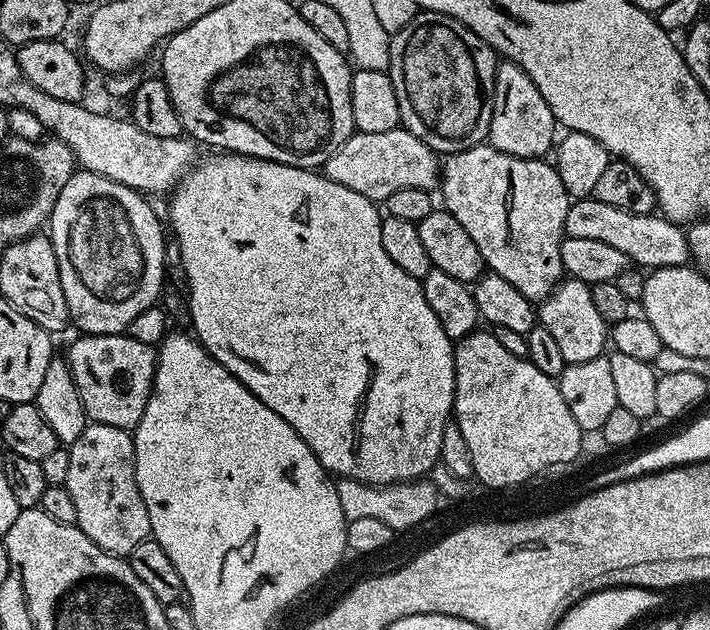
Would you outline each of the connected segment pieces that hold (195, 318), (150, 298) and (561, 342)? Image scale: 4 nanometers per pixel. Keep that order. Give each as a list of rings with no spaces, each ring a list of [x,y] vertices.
[[[224,152],[224,153],[223,153],[223,154],[216,154],[216,155],[214,155],[214,154],[212,154],[212,157],[210,157],[210,158],[209,158],[209,160],[204,160],[204,161],[203,161],[203,160],[204,160],[204,159],[201,159],[201,160],[200,160],[200,161],[199,161],[199,163],[197,163],[197,164],[196,164],[196,165],[195,165],[195,168],[194,168],[194,169],[193,169],[193,170],[190,170],[190,171],[188,171],[188,173],[186,173],[186,175],[184,175],[184,179],[183,179],[183,180],[181,180],[181,181],[180,181],[180,183],[179,183],[179,184],[178,184],[178,185],[177,185],[177,188],[176,188],[176,189],[175,189],[175,192],[174,192],[174,193],[173,193],[173,194],[172,194],[172,195],[171,195],[171,198],[170,198],[170,199],[172,199],[172,205],[170,205],[170,206],[169,206],[169,208],[168,208],[168,216],[169,216],[169,218],[170,218],[170,219],[172,219],[172,226],[173,226],[173,228],[170,228],[170,232],[171,232],[171,235],[172,235],[172,232],[173,232],[173,234],[174,234],[174,235],[176,235],[176,238],[174,238],[174,244],[175,244],[175,245],[176,245],[176,246],[177,246],[177,247],[179,247],[179,248],[180,248],[180,263],[179,263],[179,267],[180,267],[180,268],[181,268],[181,269],[183,269],[183,268],[184,268],[184,276],[185,276],[185,278],[186,278],[186,279],[188,279],[188,292],[187,292],[187,291],[186,291],[186,312],[189,312],[189,314],[190,314],[190,315],[192,315],[192,328],[193,328],[193,329],[192,329],[192,328],[191,328],[191,331],[192,331],[192,332],[193,332],[193,333],[194,333],[194,336],[195,336],[195,339],[197,339],[197,340],[199,340],[199,341],[200,341],[200,343],[201,343],[201,344],[203,344],[203,346],[204,346],[204,348],[205,348],[205,349],[206,349],[206,351],[208,351],[208,352],[209,352],[209,353],[210,353],[210,355],[211,355],[211,356],[213,356],[213,357],[214,357],[214,359],[215,359],[215,360],[217,360],[217,361],[218,361],[218,362],[222,362],[222,366],[226,366],[226,370],[230,370],[230,374],[234,374],[234,378],[238,378],[238,382],[242,382],[242,383],[243,383],[243,384],[244,384],[244,385],[245,385],[245,386],[247,386],[247,387],[248,387],[248,388],[249,388],[249,389],[250,389],[250,390],[251,390],[251,392],[252,392],[252,393],[254,393],[254,395],[256,395],[256,396],[257,396],[257,397],[258,397],[258,398],[259,398],[259,399],[260,399],[260,400],[261,400],[261,401],[262,401],[262,403],[263,403],[263,404],[265,404],[265,405],[266,405],[266,406],[270,406],[270,410],[274,410],[274,414],[278,414],[278,415],[279,415],[279,416],[281,416],[281,417],[282,417],[282,418],[283,418],[283,419],[284,419],[284,420],[285,420],[285,421],[286,421],[286,423],[288,423],[288,425],[290,425],[290,427],[291,427],[291,428],[292,428],[292,429],[293,429],[293,430],[295,430],[295,431],[296,431],[296,432],[297,432],[297,434],[298,434],[298,435],[300,435],[300,437],[301,437],[301,438],[302,438],[302,442],[306,442],[306,446],[310,446],[310,450],[311,450],[311,451],[312,451],[312,452],[313,452],[313,453],[314,453],[314,455],[315,455],[315,456],[316,456],[316,457],[317,457],[317,458],[318,458],[318,459],[319,459],[319,460],[320,460],[320,464],[321,464],[321,466],[323,466],[323,468],[325,468],[325,470],[326,470],[326,471],[328,471],[328,472],[329,472],[329,473],[330,473],[330,474],[331,474],[331,475],[332,475],[332,476],[333,476],[333,477],[336,477],[336,478],[343,478],[343,479],[346,479],[346,480],[357,480],[357,481],[358,481],[358,482],[362,482],[362,483],[363,483],[363,484],[399,484],[399,483],[401,483],[401,482],[411,482],[411,481],[413,481],[413,480],[418,480],[418,479],[421,479],[421,478],[424,478],[424,477],[427,477],[427,476],[428,476],[428,475],[429,475],[429,473],[431,473],[431,471],[432,471],[432,469],[433,469],[433,468],[435,468],[435,467],[437,467],[437,464],[438,464],[438,461],[439,461],[439,460],[436,460],[436,459],[438,459],[438,458],[439,458],[439,456],[440,456],[440,451],[442,451],[442,450],[443,450],[443,448],[444,448],[444,431],[446,431],[446,430],[447,430],[447,428],[448,428],[448,424],[449,424],[449,428],[450,428],[450,421],[451,421],[451,420],[452,420],[452,419],[453,419],[453,416],[454,416],[454,405],[455,405],[455,403],[456,403],[456,371],[455,371],[455,370],[454,370],[454,341],[452,341],[452,340],[451,340],[451,338],[450,338],[450,337],[449,337],[449,336],[448,336],[448,335],[447,335],[447,334],[446,334],[446,330],[442,330],[442,322],[438,322],[438,318],[437,318],[437,317],[436,317],[436,315],[434,315],[434,310],[430,310],[430,305],[428,305],[428,304],[427,304],[427,303],[426,303],[426,294],[425,294],[425,293],[424,293],[424,285],[423,285],[423,283],[421,283],[421,281],[419,281],[419,280],[416,280],[416,279],[414,279],[414,278],[413,278],[413,276],[411,276],[411,275],[410,275],[410,274],[406,274],[406,270],[401,270],[401,268],[399,268],[399,266],[394,266],[394,262],[393,262],[393,261],[392,261],[392,259],[391,259],[391,258],[389,258],[389,257],[388,257],[388,255],[386,255],[386,249],[385,249],[385,248],[383,248],[383,246],[382,246],[382,226],[381,226],[381,225],[380,225],[380,222],[381,222],[381,219],[382,219],[382,212],[381,212],[381,209],[380,209],[380,212],[379,212],[379,210],[378,210],[378,209],[376,209],[376,208],[379,208],[379,207],[377,207],[377,205],[376,205],[376,204],[375,204],[375,203],[374,203],[374,201],[373,201],[373,200],[371,200],[371,199],[370,199],[370,198],[362,198],[362,194],[357,194],[357,192],[356,192],[356,191],[354,191],[354,190],[349,190],[349,189],[348,189],[348,188],[347,188],[347,186],[342,186],[342,185],[341,185],[341,184],[339,184],[339,183],[338,183],[338,182],[334,182],[334,181],[333,181],[333,180],[331,180],[331,178],[329,178],[329,176],[326,176],[326,175],[323,175],[323,174],[321,174],[321,173],[320,173],[320,172],[319,172],[319,171],[316,171],[316,170],[313,170],[313,169],[311,169],[311,168],[295,168],[295,167],[294,167],[294,166],[290,166],[290,165],[289,165],[289,164],[279,164],[279,163],[278,163],[278,162],[274,162],[274,161],[273,161],[273,160],[259,160],[259,159],[258,159],[258,158],[254,158],[254,157],[253,157],[253,156],[239,156],[239,155],[238,155],[238,153],[236,153],[236,152]]]
[[[77,170],[73,172],[72,176],[66,182],[66,186],[62,186],[62,194],[58,194],[58,202],[54,202],[54,210],[52,211],[52,218],[50,221],[50,229],[52,228],[52,232],[50,231],[50,239],[52,245],[54,246],[54,254],[58,258],[58,274],[62,278],[62,294],[66,294],[66,306],[70,310],[70,321],[73,325],[77,324],[80,327],[79,331],[81,333],[90,335],[90,336],[119,336],[130,326],[130,322],[134,322],[134,318],[138,318],[138,314],[142,314],[142,310],[146,310],[147,308],[153,307],[161,299],[162,289],[165,287],[164,284],[164,268],[166,269],[166,261],[165,261],[165,247],[166,240],[164,240],[164,232],[166,236],[166,228],[163,228],[160,225],[160,220],[156,217],[156,212],[151,208],[150,205],[147,204],[145,197],[141,195],[141,193],[135,192],[133,188],[130,186],[122,186],[118,182],[114,182],[110,178],[102,178],[102,174],[94,174],[93,172],[86,172],[83,170]]]
[[[564,278],[538,304],[539,327],[550,330],[565,364],[590,362],[590,358],[605,355],[610,340],[610,325],[598,314],[591,301],[591,287],[580,280]]]

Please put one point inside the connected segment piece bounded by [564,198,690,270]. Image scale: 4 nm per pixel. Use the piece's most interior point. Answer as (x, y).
(649, 242)

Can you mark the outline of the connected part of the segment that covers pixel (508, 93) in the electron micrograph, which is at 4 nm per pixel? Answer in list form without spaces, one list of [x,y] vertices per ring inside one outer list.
[[[501,61],[496,67],[488,142],[493,148],[511,156],[537,159],[545,157],[553,149],[557,136],[558,125],[553,111],[539,93],[538,86],[534,86],[530,76],[518,64]]]

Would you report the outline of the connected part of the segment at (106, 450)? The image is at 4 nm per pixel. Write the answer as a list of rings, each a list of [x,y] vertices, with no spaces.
[[[89,423],[82,430],[78,442],[68,448],[70,454],[70,471],[66,473],[64,487],[68,489],[74,507],[78,509],[75,525],[102,550],[111,556],[127,558],[138,546],[138,542],[149,539],[152,535],[150,514],[146,514],[146,502],[142,502],[142,494],[138,490],[136,477],[136,442],[133,433],[127,428]]]

